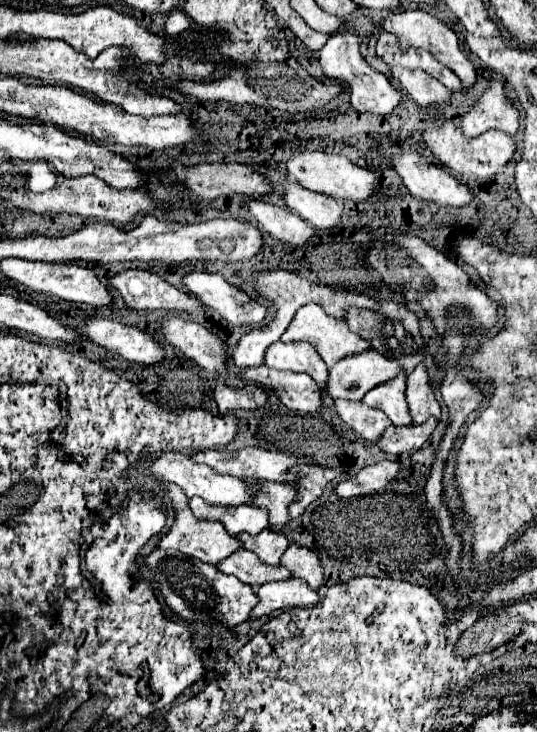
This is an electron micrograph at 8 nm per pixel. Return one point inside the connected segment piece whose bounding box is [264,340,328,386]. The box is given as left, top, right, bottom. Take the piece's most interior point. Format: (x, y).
(297, 356)

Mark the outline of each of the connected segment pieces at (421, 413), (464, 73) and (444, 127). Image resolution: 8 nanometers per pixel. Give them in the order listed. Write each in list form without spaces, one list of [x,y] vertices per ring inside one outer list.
[[[418,364],[406,378],[406,402],[410,406],[412,424],[422,424],[430,416],[440,416],[440,404],[434,398],[424,364]]]
[[[404,10],[404,12],[396,12],[396,14],[388,14],[382,22],[382,28],[386,32],[398,34],[398,38],[412,42],[416,46],[422,46],[424,50],[428,50],[438,62],[442,62],[444,66],[448,66],[460,80],[464,86],[472,86],[476,80],[476,68],[472,66],[472,62],[460,52],[460,44],[458,44],[458,36],[446,26],[442,24],[438,18],[434,18],[430,12],[426,10]]]
[[[436,112],[434,118],[426,120],[426,130],[422,132],[422,138],[424,138],[426,146],[434,152],[434,156],[442,164],[452,168],[460,176],[472,176],[472,178],[478,178],[478,180],[494,178],[502,170],[502,166],[512,158],[514,148],[516,148],[510,134],[500,132],[500,130],[484,132],[478,138],[466,138],[466,136],[462,136],[458,124],[450,126],[448,120],[440,112]]]

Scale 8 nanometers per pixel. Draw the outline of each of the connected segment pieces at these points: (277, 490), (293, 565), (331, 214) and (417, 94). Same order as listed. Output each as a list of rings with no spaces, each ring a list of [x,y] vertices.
[[[258,480],[258,484],[262,484],[262,492],[258,492],[250,504],[268,510],[270,526],[284,526],[290,520],[288,504],[294,500],[296,488],[292,484],[270,484],[266,480]]]
[[[290,544],[290,548],[282,554],[280,566],[288,568],[294,578],[306,580],[306,584],[310,588],[314,588],[314,590],[318,590],[322,586],[322,566],[320,566],[320,560],[308,548]]]
[[[284,180],[280,188],[282,188],[282,200],[286,208],[290,208],[294,214],[308,220],[312,226],[322,230],[324,228],[338,230],[342,226],[340,222],[342,206],[334,198],[302,188],[292,180]]]
[[[392,66],[392,78],[398,80],[406,96],[420,106],[436,106],[440,102],[448,102],[452,94],[446,86],[438,84],[436,78],[418,68],[408,70],[402,66]]]

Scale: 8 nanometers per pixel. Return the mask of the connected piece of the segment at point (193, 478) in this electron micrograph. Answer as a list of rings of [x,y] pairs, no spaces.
[[[164,452],[162,456],[154,458],[148,466],[148,474],[154,476],[158,482],[178,484],[188,498],[200,496],[208,504],[218,504],[218,506],[240,506],[240,504],[250,502],[252,496],[256,494],[256,486],[246,484],[234,476],[222,476],[222,474],[214,472],[210,466],[194,464],[186,454],[180,454],[180,452]]]

